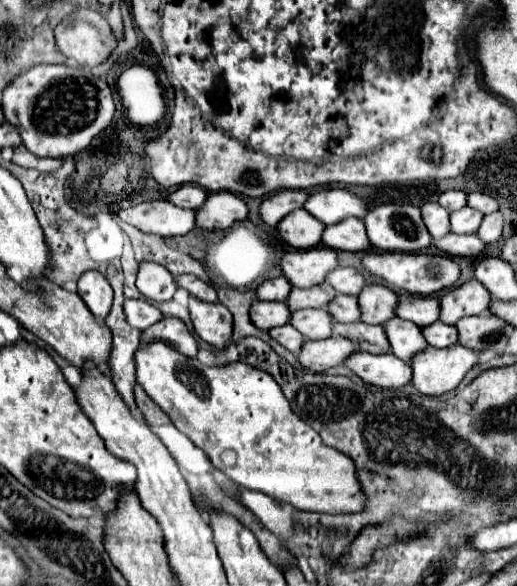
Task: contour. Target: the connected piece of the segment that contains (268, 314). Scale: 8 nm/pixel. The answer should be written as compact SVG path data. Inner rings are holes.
M281 301L251 303L251 323L261 331L269 331L271 327L281 327L283 323L287 323L289 315L291 311L287 309L287 303L281 303Z

